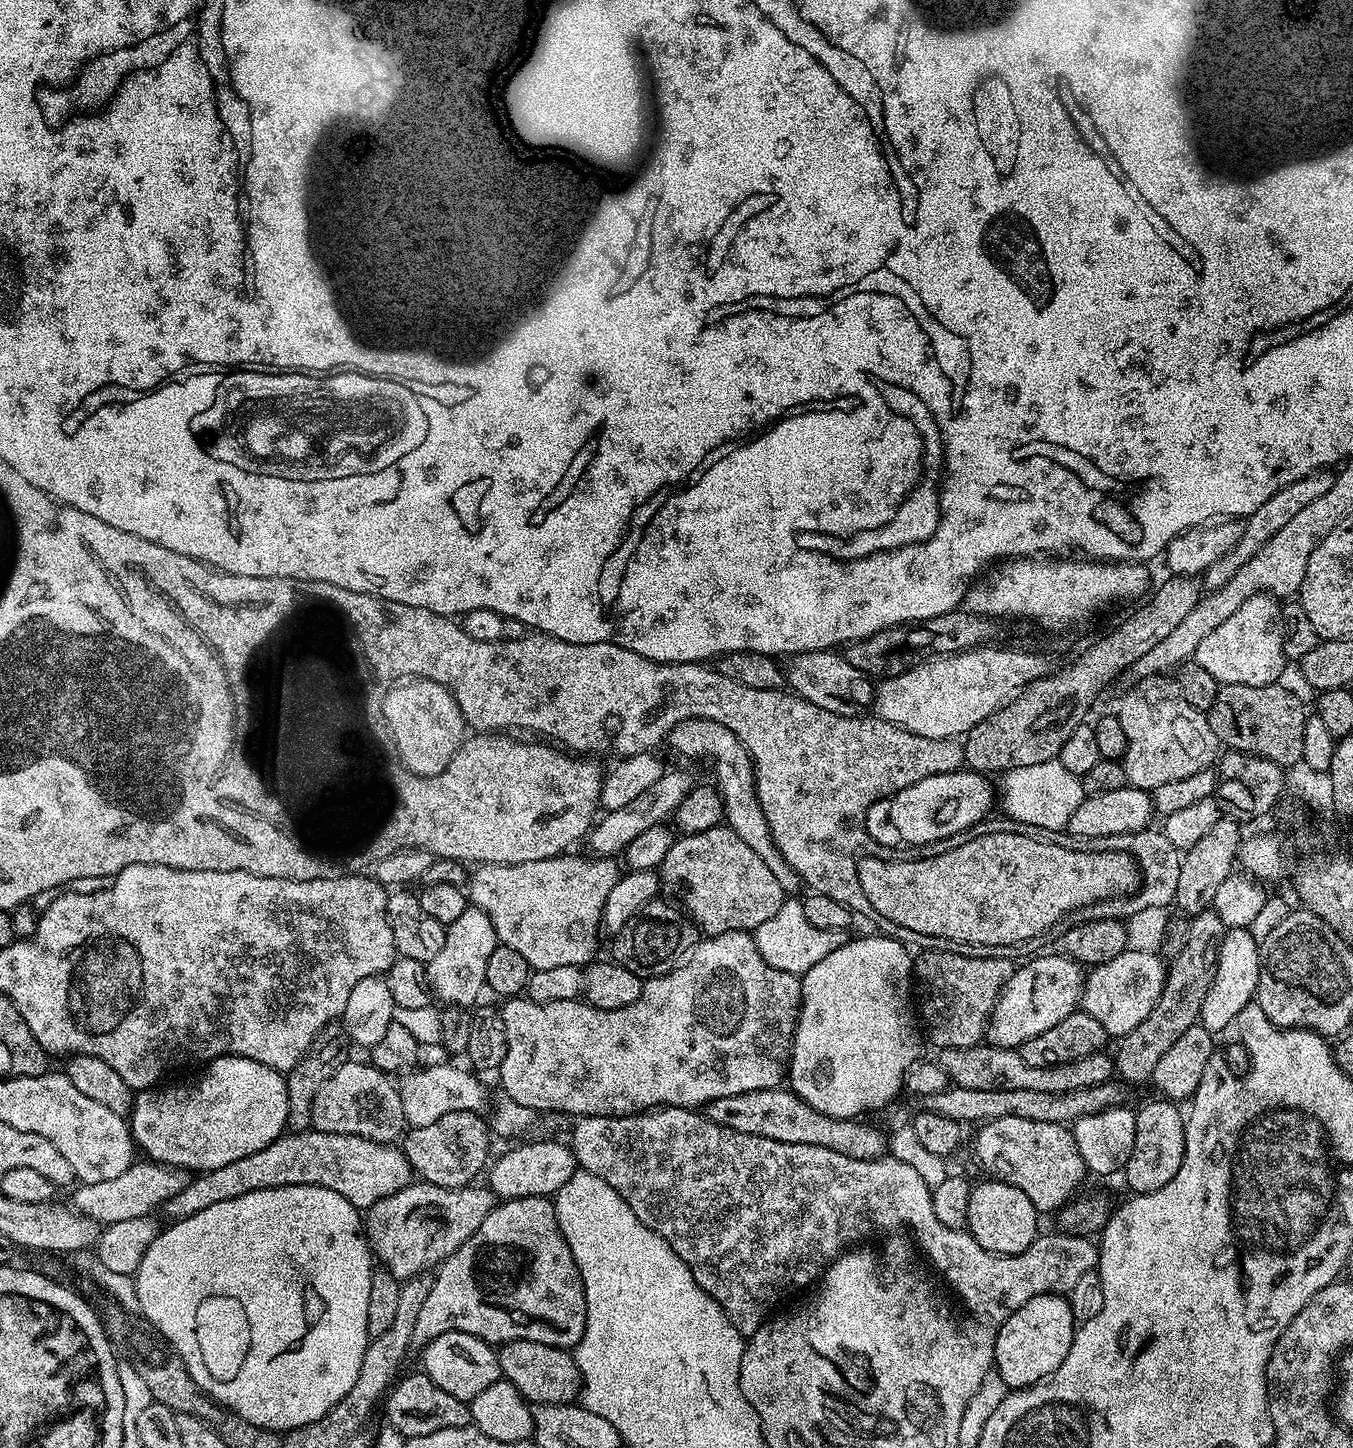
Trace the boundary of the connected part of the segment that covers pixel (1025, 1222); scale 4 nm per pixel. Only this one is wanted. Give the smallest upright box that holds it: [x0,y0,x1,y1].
[966,1178,1038,1254]

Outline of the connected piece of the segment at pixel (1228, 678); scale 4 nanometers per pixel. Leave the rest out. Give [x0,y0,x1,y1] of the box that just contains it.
[1194,598,1286,686]

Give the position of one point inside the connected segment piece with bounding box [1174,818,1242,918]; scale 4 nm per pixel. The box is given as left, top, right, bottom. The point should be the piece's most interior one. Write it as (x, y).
(1204, 867)

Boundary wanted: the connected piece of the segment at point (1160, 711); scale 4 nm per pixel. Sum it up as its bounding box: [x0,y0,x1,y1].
[1118,674,1218,790]

